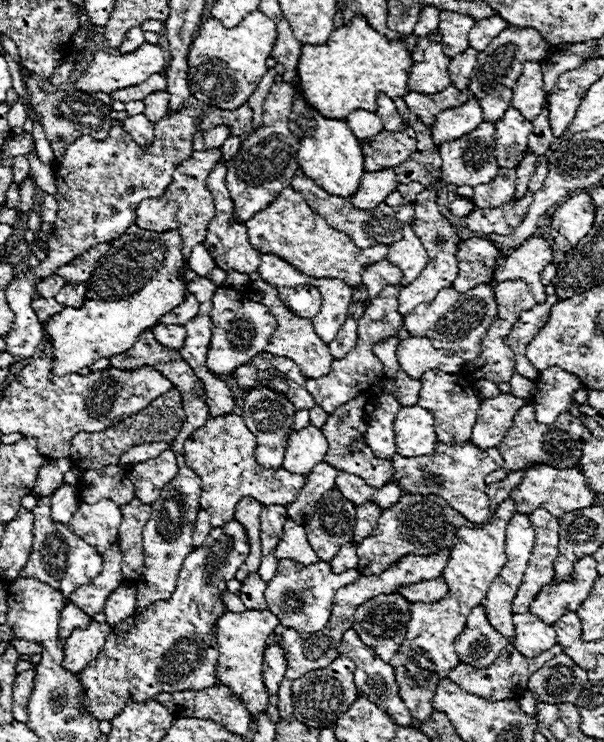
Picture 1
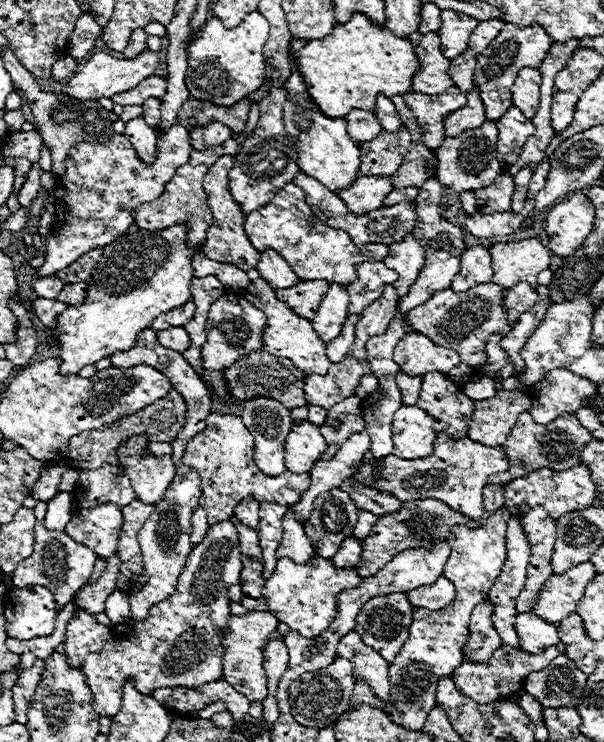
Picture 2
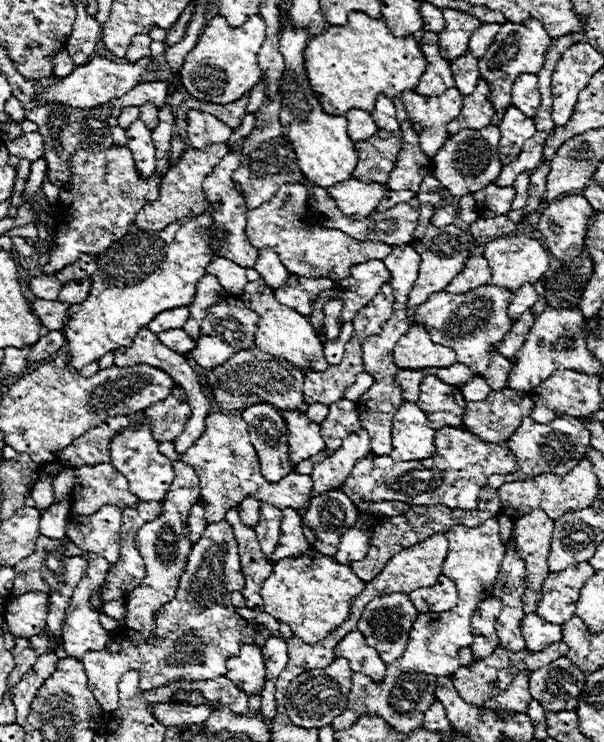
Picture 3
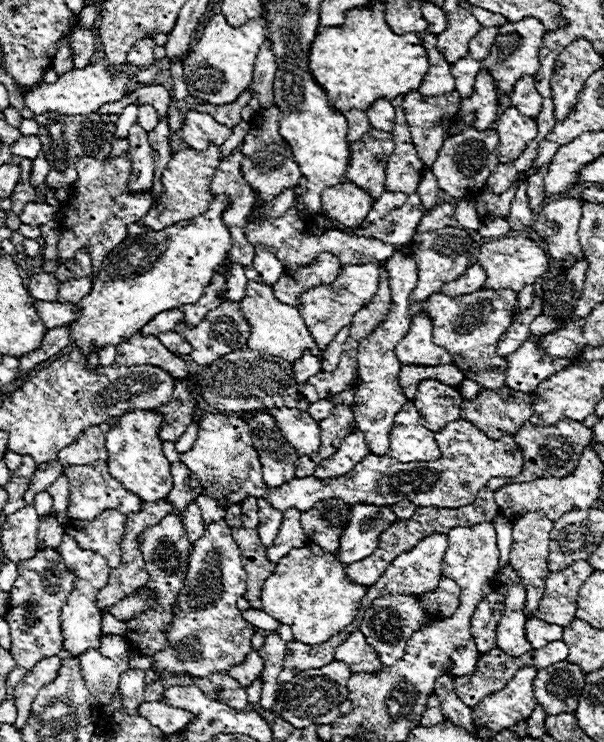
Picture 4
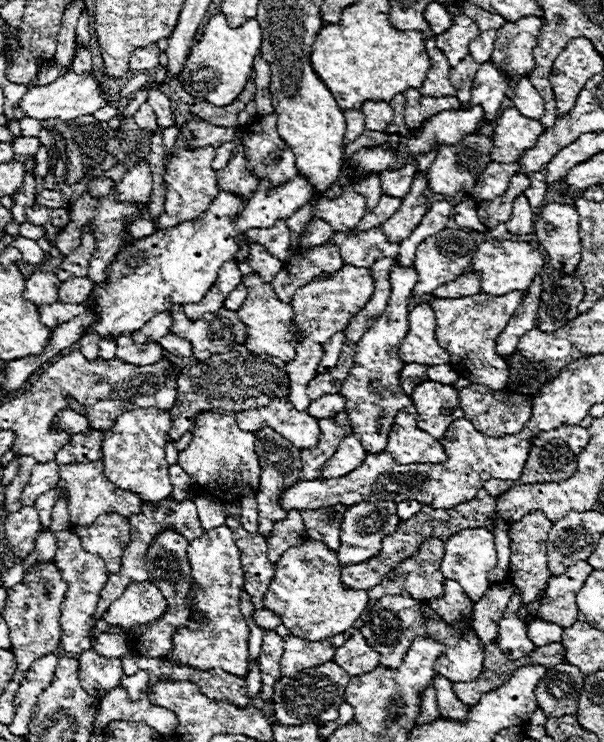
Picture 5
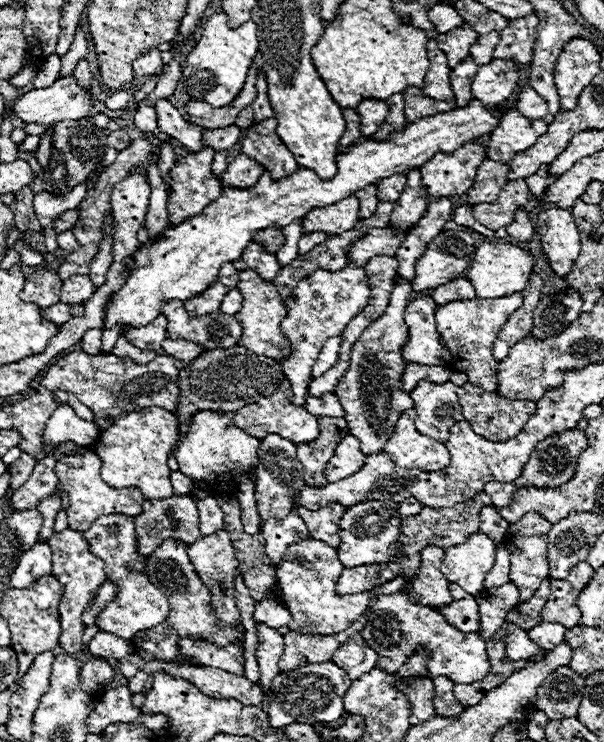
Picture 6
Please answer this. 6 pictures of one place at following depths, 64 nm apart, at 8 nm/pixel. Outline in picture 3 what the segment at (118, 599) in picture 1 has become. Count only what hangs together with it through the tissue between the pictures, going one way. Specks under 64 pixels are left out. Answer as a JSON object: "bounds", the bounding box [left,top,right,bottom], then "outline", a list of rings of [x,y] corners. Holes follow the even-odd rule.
{"bounds":[102,598,126,622],"outline":[[[120,598],[120,600],[112,600],[112,602],[106,602],[102,606],[102,612],[118,622],[124,622],[126,620],[126,600]]]}

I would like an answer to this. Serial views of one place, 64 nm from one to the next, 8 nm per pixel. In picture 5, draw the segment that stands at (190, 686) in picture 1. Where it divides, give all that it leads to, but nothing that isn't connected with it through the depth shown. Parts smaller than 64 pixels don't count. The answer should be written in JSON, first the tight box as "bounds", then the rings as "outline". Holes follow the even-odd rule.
{"bounds":[78,524,248,700],"outline":[[[222,524],[204,532],[188,546],[188,560],[192,566],[194,588],[190,594],[190,608],[194,618],[172,636],[172,652],[164,660],[178,666],[188,666],[198,672],[222,668],[224,672],[242,676],[248,668],[248,624],[240,614],[238,600],[244,590],[244,574],[240,564],[240,550],[232,540],[232,530]],[[90,648],[80,654],[78,662],[82,688],[86,688],[86,692],[90,692],[90,696],[96,700],[102,700],[110,690],[118,688],[124,674],[120,658],[104,658]]]}

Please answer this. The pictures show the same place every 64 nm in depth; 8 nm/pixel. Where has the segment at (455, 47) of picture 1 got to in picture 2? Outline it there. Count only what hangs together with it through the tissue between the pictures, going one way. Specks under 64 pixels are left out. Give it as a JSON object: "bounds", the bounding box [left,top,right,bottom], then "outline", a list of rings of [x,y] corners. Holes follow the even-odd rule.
{"bounds":[438,10,478,58],"outline":[[[452,10],[441,11],[442,26],[438,30],[442,52],[446,58],[454,58],[468,48],[470,32],[478,26],[478,20]]]}

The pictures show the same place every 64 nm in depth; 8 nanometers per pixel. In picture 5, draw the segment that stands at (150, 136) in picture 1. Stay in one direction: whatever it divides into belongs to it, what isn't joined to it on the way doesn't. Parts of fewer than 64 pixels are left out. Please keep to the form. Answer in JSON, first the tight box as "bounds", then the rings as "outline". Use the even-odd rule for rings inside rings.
{"bounds":[116,156,152,204],"outline":[[[146,156],[134,164],[134,168],[124,176],[124,180],[116,186],[118,200],[144,202],[148,204],[152,192],[152,170],[148,166]]]}

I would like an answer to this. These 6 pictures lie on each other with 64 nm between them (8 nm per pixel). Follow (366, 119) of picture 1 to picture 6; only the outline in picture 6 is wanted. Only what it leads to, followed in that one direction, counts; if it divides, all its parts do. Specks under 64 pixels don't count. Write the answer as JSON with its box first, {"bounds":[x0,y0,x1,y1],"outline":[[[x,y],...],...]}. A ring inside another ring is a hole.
{"bounds":[340,110,360,146],"outline":[[[344,110],[344,120],[346,120],[346,132],[340,140],[340,146],[352,146],[360,136],[360,116],[356,110]]]}

